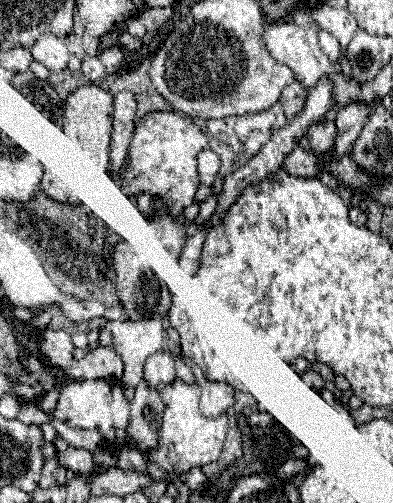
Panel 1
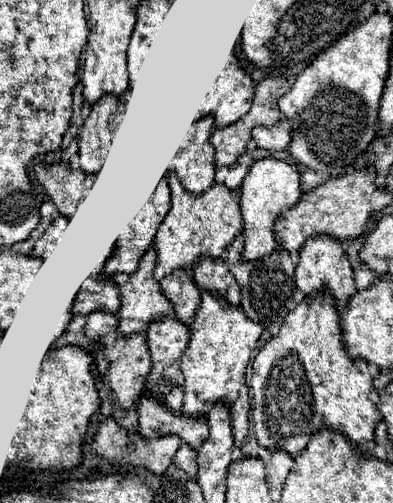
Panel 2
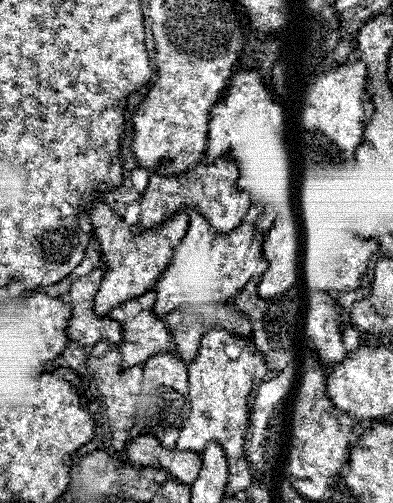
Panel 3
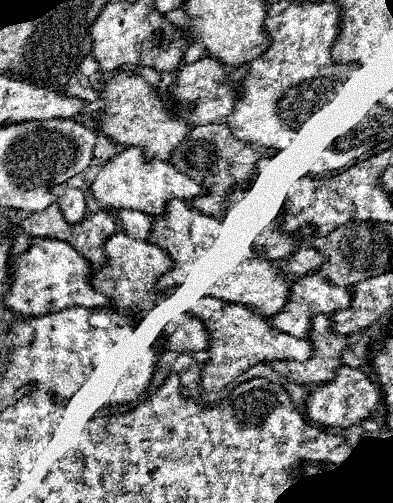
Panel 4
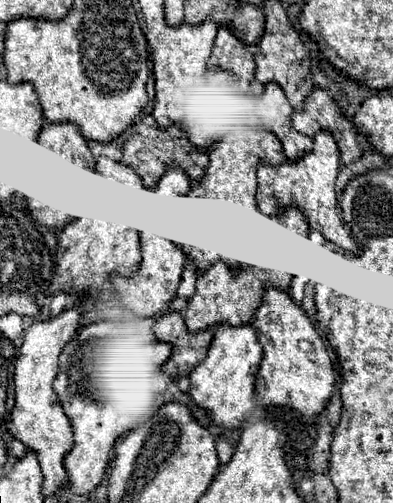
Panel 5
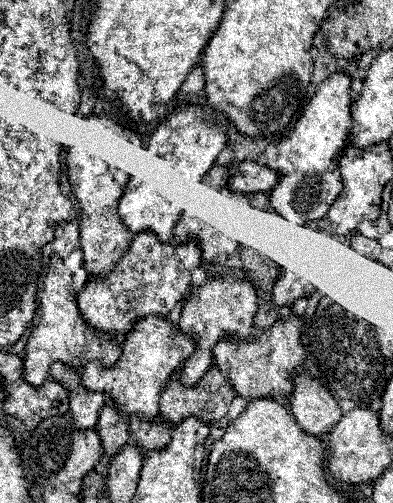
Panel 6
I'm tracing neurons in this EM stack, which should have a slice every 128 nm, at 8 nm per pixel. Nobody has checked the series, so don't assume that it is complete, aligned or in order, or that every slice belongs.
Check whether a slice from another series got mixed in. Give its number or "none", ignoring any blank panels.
1

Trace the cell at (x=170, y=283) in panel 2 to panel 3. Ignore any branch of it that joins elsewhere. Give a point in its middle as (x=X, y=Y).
(x=186, y=323)

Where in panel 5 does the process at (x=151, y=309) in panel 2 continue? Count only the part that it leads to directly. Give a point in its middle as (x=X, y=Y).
(x=272, y=110)

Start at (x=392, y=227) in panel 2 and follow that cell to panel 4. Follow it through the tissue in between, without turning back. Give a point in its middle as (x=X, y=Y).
(x=121, y=33)

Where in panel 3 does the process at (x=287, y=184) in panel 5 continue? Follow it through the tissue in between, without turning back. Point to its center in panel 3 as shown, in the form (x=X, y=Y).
(x=136, y=256)

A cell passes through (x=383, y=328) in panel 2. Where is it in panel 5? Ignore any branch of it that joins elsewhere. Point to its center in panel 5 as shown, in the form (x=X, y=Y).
(x=9, y=114)

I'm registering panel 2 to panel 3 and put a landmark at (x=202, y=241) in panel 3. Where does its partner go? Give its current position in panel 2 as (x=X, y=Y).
(x=180, y=221)

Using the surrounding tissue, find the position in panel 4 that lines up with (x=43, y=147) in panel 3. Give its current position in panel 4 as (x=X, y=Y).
(x=165, y=467)

